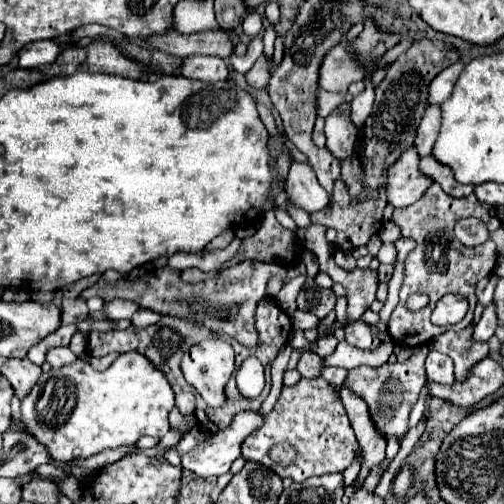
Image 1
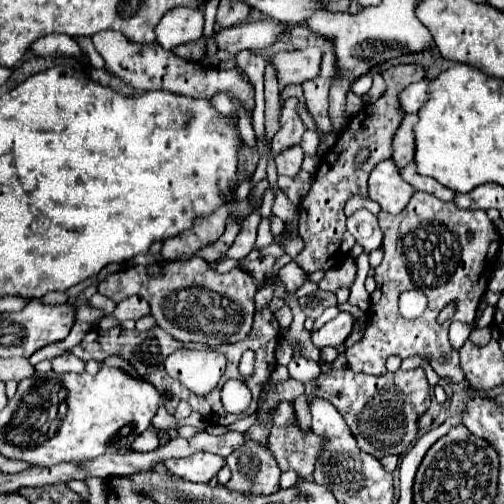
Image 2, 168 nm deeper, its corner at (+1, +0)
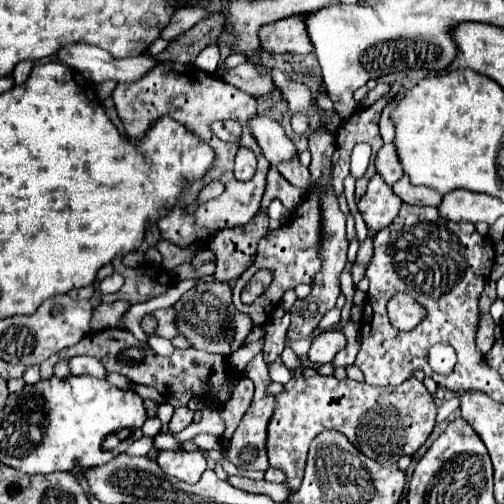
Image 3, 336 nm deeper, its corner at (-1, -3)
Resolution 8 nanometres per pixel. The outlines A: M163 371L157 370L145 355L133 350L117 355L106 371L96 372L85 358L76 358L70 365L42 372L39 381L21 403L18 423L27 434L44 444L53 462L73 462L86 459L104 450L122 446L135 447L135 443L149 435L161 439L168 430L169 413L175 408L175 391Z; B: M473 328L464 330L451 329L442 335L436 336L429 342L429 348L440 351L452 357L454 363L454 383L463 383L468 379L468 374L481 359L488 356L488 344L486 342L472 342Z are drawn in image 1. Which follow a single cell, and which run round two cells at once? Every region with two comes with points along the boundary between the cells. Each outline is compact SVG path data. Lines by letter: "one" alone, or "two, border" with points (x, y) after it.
A: one
B: one

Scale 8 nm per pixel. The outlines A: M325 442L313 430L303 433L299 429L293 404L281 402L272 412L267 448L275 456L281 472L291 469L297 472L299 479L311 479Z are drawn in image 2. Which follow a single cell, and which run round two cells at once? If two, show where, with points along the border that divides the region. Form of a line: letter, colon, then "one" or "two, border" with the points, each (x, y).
A: one

